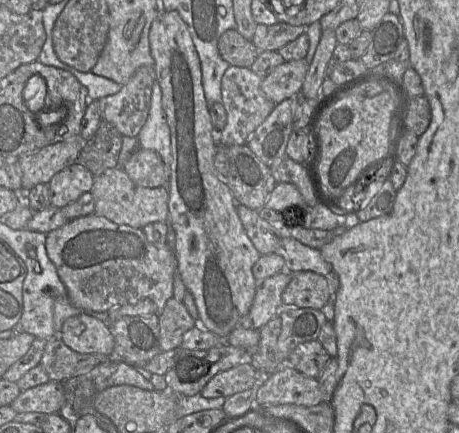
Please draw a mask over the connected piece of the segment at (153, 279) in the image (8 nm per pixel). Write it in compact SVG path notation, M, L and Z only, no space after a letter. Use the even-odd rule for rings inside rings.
M93 213L70 220L62 227L47 233L45 247L67 290L70 303L84 312L107 312L113 307L136 304L149 298L155 303L156 314L159 315L167 300L173 296L176 256L167 244L150 243L141 228L117 224Z

